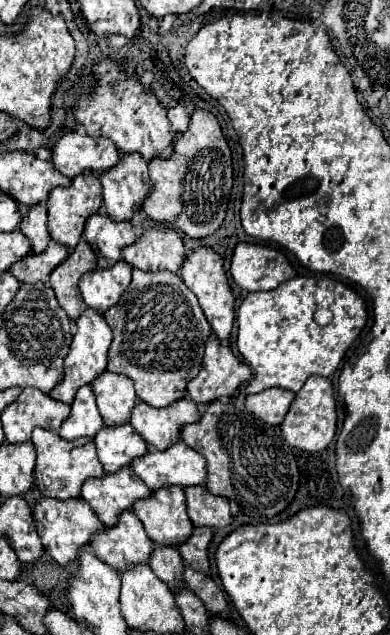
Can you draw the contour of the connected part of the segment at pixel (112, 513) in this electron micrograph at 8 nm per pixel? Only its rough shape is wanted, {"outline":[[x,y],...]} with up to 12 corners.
{"outline":[[130,467],[88,479],[82,499],[108,527],[152,489]]}

